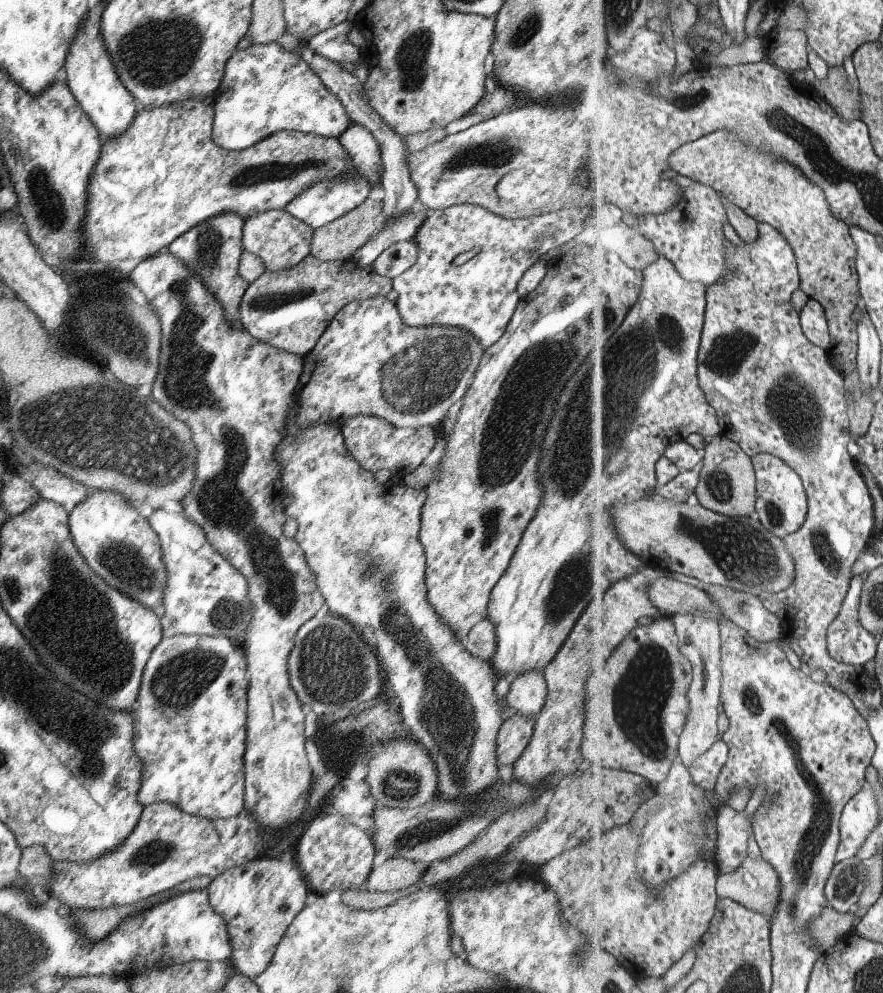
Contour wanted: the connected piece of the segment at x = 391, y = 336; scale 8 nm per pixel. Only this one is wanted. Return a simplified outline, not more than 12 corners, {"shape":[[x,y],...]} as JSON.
{"shape":[[348,302],[303,356],[296,428],[436,428],[483,349]]}

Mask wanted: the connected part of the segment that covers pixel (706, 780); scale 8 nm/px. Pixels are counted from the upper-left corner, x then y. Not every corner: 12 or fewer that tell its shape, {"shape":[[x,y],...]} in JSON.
{"shape":[[717,741],[689,769],[706,792],[715,789],[730,746]]}

